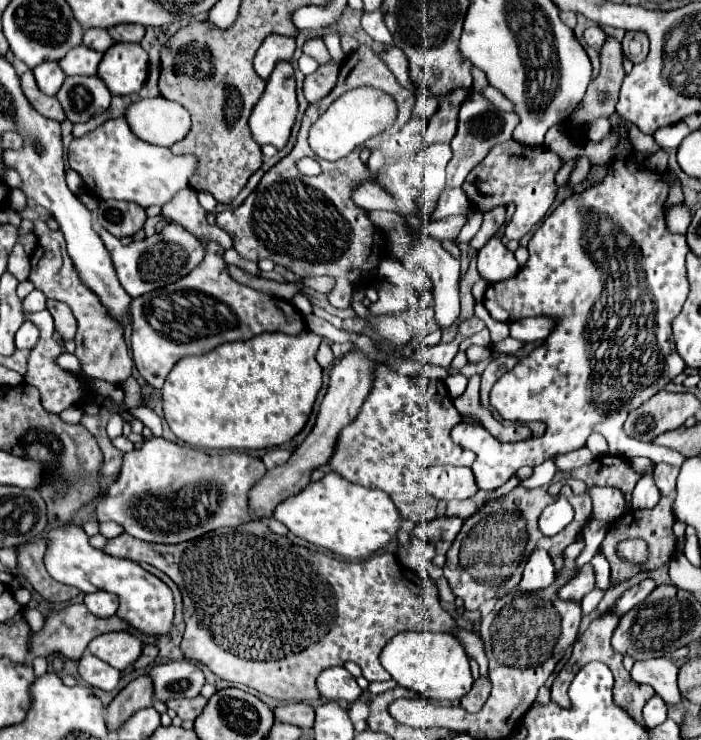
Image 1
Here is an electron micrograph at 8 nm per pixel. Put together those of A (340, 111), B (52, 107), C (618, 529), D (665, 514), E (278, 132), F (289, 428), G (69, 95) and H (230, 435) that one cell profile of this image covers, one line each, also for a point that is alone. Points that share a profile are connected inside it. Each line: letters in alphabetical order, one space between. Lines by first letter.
A
B
C D
E
F H
G

